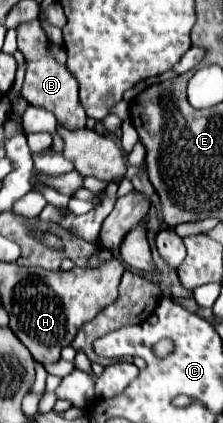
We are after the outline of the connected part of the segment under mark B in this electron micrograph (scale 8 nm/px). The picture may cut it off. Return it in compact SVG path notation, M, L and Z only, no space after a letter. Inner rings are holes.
M33 20L31 24L23 24L17 28L17 44L19 50L23 52L25 60L27 60L27 70L25 70L25 82L23 82L23 90L21 96L23 100L27 100L33 106L41 106L47 108L55 114L55 118L65 124L67 128L83 128L85 126L85 110L79 104L79 96L77 96L77 80L75 76L67 70L67 66L59 64L49 48L49 38L45 34L45 30L41 28L39 20Z

